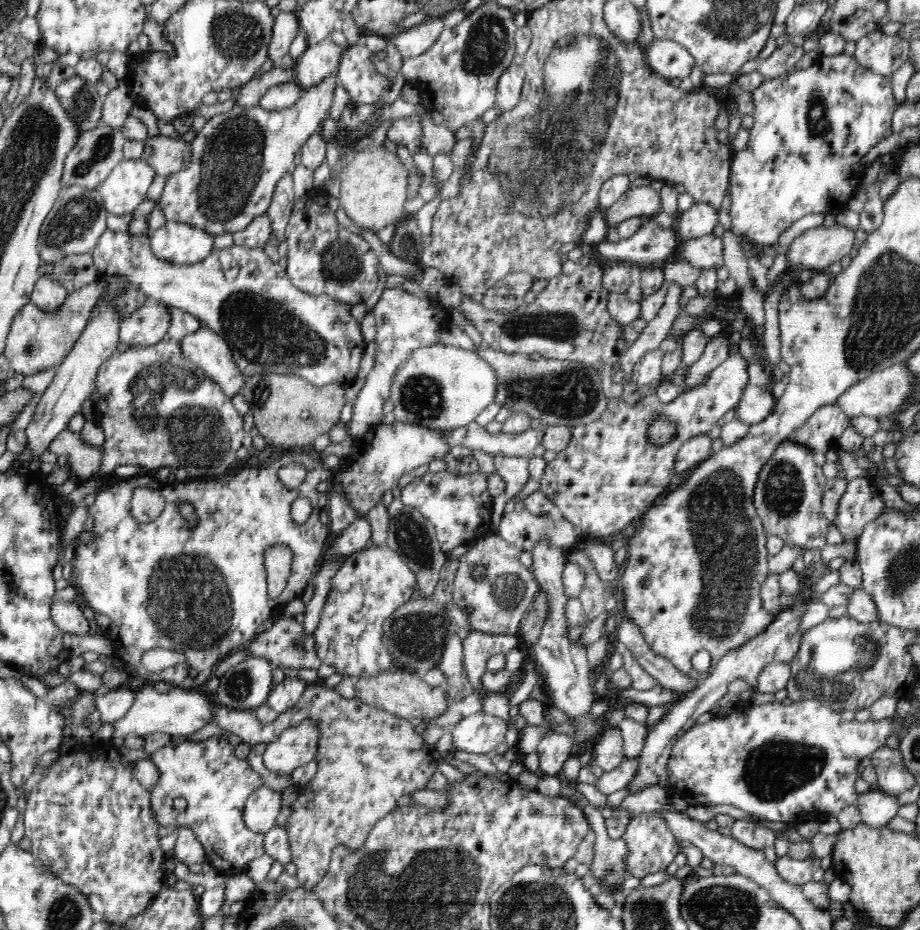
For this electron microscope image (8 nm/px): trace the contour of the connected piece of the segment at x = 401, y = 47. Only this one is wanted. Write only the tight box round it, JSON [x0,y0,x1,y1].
[388,17,444,58]

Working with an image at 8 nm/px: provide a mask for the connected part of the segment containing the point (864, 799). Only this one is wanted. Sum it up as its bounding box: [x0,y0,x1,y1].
[856,790,899,827]

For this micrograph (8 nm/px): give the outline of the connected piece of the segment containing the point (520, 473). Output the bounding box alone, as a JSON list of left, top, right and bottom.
[491,454,530,529]

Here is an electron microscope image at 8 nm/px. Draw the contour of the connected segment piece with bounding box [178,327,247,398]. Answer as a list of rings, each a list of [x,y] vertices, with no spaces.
[[[208,327],[185,334],[178,342],[186,359],[222,387],[224,394],[232,398],[240,393],[246,380],[234,362],[229,344]]]

